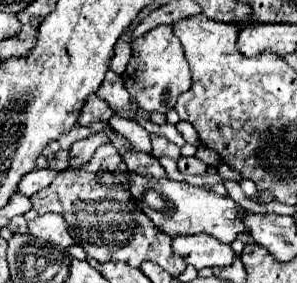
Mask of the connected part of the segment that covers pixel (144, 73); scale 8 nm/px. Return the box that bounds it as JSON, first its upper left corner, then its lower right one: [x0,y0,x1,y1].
[121,25,191,113]

